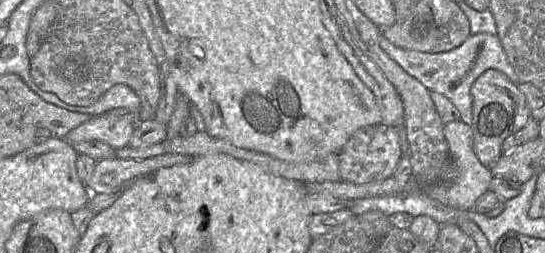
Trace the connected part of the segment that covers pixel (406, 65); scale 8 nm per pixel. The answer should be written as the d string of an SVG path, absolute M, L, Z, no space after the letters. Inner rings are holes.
M478 33L470 35L459 47L447 52L427 53L400 48L381 36L381 48L397 62L409 75L420 81L430 92L438 92L448 98L460 113L460 120L472 124L471 87L474 81L488 69L498 70L508 76L515 84L519 83L514 68L497 34Z

